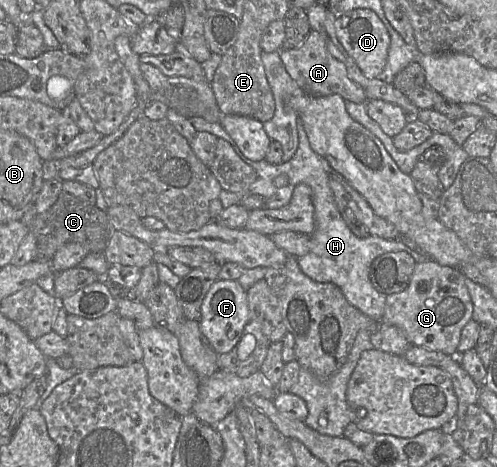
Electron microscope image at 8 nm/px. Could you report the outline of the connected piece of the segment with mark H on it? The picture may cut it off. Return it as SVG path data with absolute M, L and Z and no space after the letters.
M192 117L189 120L197 132L209 132L217 138L227 141L238 156L256 171L257 179L246 192L233 193L222 189L219 200L224 209L232 205L240 205L240 202L246 195L253 194L265 198L264 209L279 209L290 202L296 185L305 184L309 186L314 205L315 229L310 235L309 252L298 259L300 269L315 282L336 285L342 291L350 305L374 321L381 322L387 295L378 292L370 281L370 267L373 260L390 252L406 252L416 263L424 262L429 258L420 252L411 250L399 239L386 240L373 235L368 235L366 238L359 238L352 233L339 213L329 186L329 179L333 172L328 163L311 148L303 124L299 118L297 117L298 148L291 160L276 165L265 161L265 159L257 162L248 159L220 122L211 123L201 117Z

